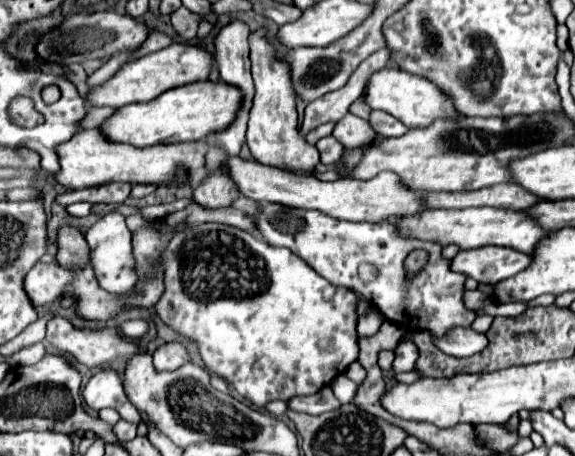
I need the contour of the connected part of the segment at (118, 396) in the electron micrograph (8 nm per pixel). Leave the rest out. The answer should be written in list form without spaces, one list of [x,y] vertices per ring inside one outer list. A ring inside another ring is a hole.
[[[116,371],[96,373],[82,389],[82,397],[84,397],[84,403],[92,411],[112,407],[122,415],[122,419],[130,419],[130,423],[142,421],[142,417],[134,409],[134,405],[130,405],[130,401],[126,401],[126,395],[122,393],[122,377]]]

